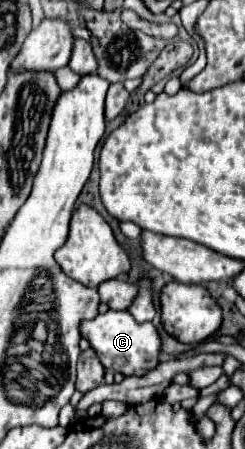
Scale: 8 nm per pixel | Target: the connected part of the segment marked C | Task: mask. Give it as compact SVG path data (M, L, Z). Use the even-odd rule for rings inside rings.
M107 310L105 314L97 314L93 320L83 320L79 324L79 330L101 358L101 364L105 368L113 368L115 372L121 372L123 376L141 376L159 364L157 356L161 350L161 338L155 326L151 322L137 324L129 312Z

